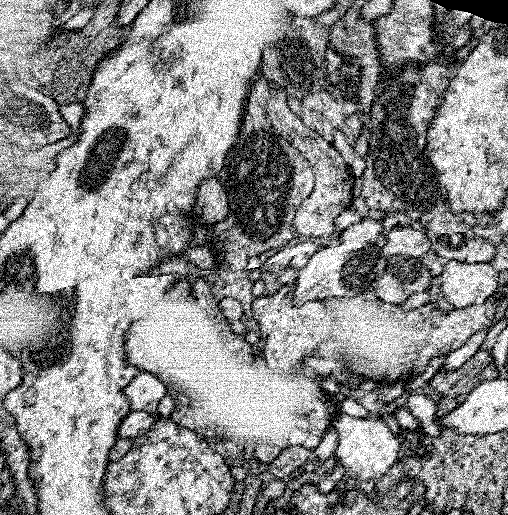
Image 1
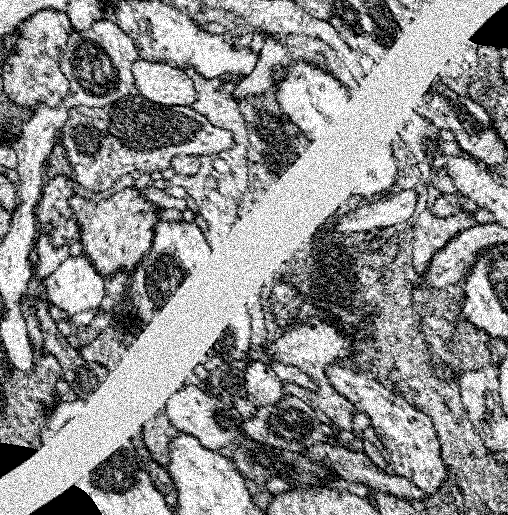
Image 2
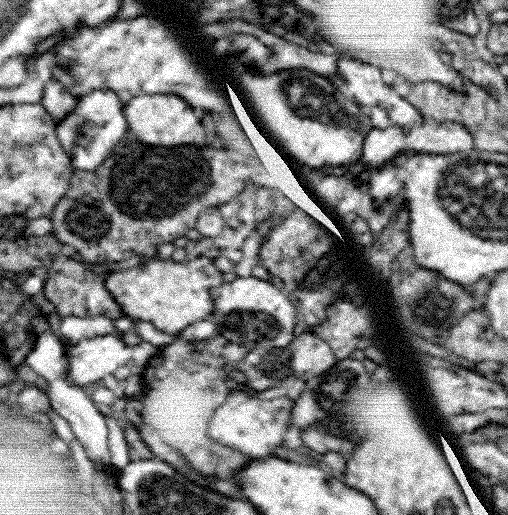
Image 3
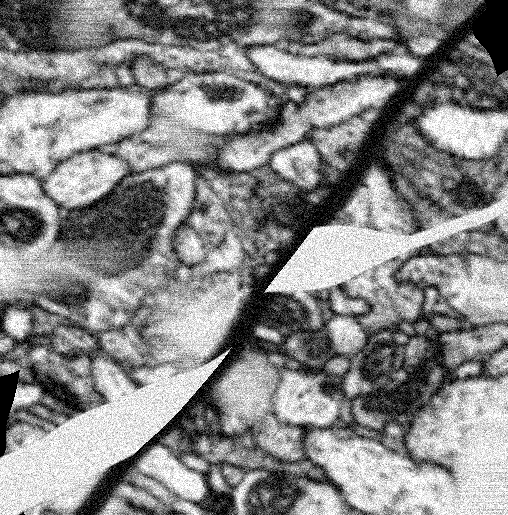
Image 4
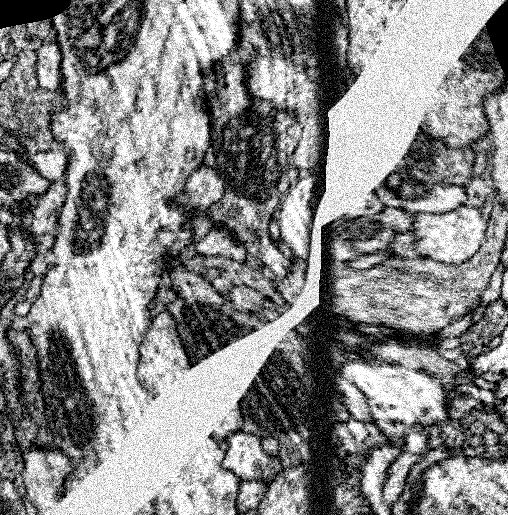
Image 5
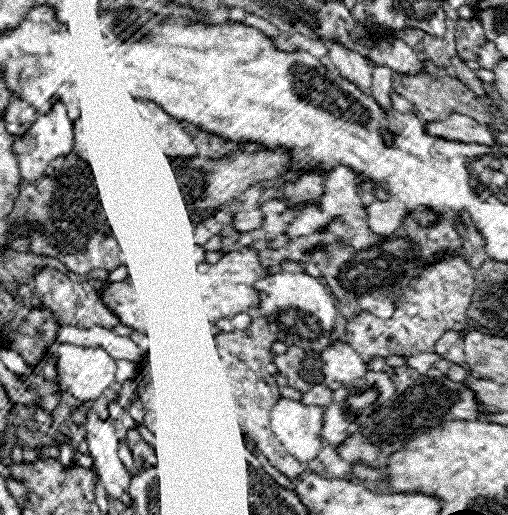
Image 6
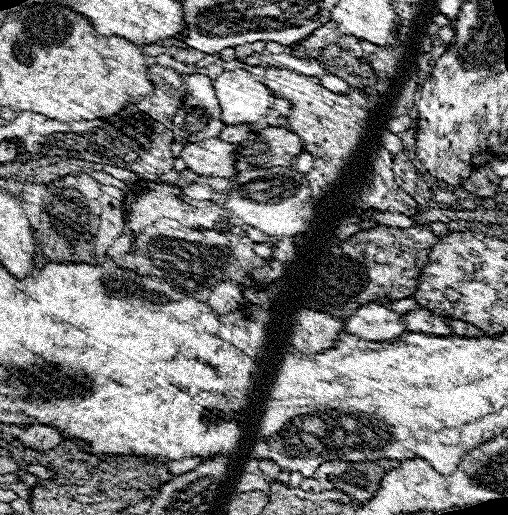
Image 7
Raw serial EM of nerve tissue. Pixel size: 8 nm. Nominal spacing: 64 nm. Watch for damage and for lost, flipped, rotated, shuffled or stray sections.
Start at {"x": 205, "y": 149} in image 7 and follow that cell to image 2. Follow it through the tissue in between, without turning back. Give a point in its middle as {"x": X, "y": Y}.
{"x": 264, "y": 386}

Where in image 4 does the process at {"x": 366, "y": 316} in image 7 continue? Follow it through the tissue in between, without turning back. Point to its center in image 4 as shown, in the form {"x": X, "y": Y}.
{"x": 26, "y": 222}

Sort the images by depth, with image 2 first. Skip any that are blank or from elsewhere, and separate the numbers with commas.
2, 4, 3, 6, 5, 1, 7

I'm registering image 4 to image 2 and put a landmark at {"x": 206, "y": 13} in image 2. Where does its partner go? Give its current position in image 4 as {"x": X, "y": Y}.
{"x": 48, "y": 82}

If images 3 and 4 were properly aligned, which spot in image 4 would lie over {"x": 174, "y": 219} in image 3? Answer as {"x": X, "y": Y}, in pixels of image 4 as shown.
{"x": 155, "y": 262}

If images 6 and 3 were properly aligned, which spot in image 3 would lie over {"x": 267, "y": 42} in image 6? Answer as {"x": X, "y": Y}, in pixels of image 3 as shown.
{"x": 259, "y": 57}

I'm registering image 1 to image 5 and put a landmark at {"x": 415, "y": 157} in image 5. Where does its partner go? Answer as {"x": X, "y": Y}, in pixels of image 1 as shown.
{"x": 420, "y": 212}

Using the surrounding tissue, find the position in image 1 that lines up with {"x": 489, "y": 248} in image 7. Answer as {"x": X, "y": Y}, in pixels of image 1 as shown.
{"x": 207, "y": 504}

